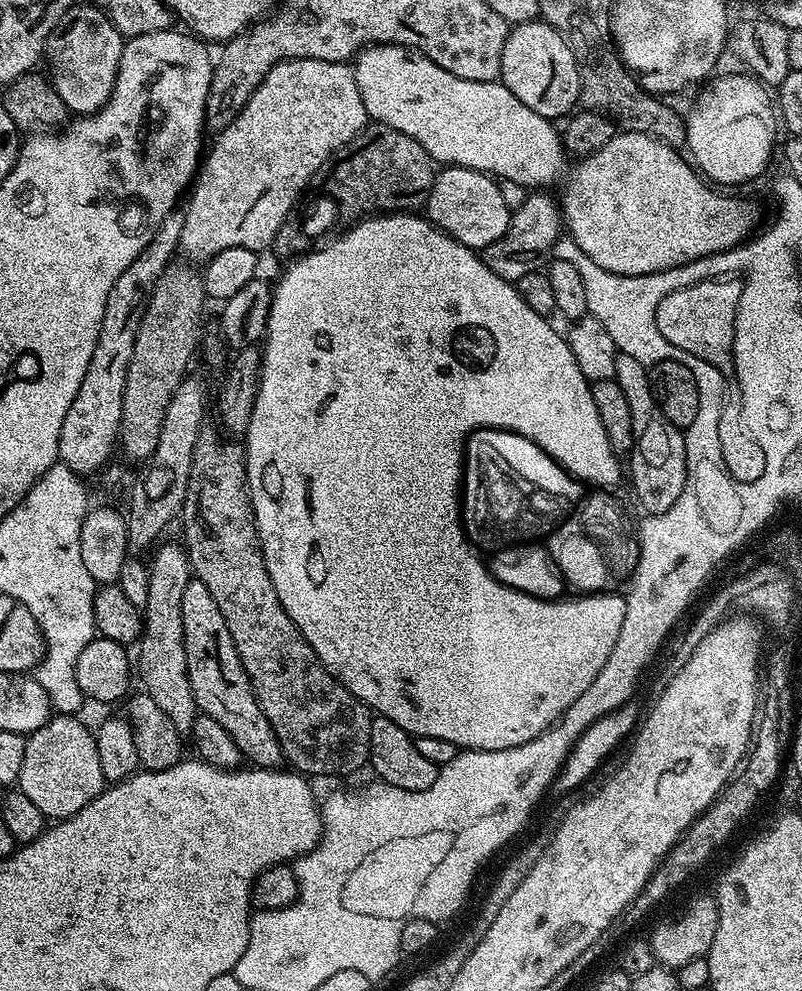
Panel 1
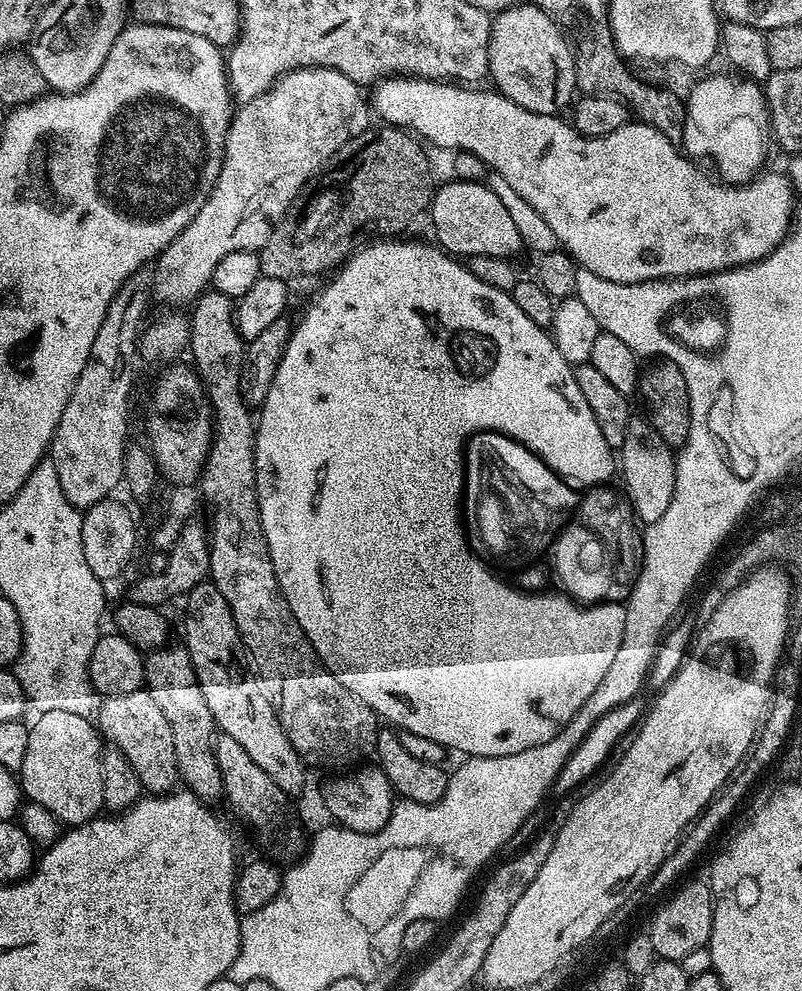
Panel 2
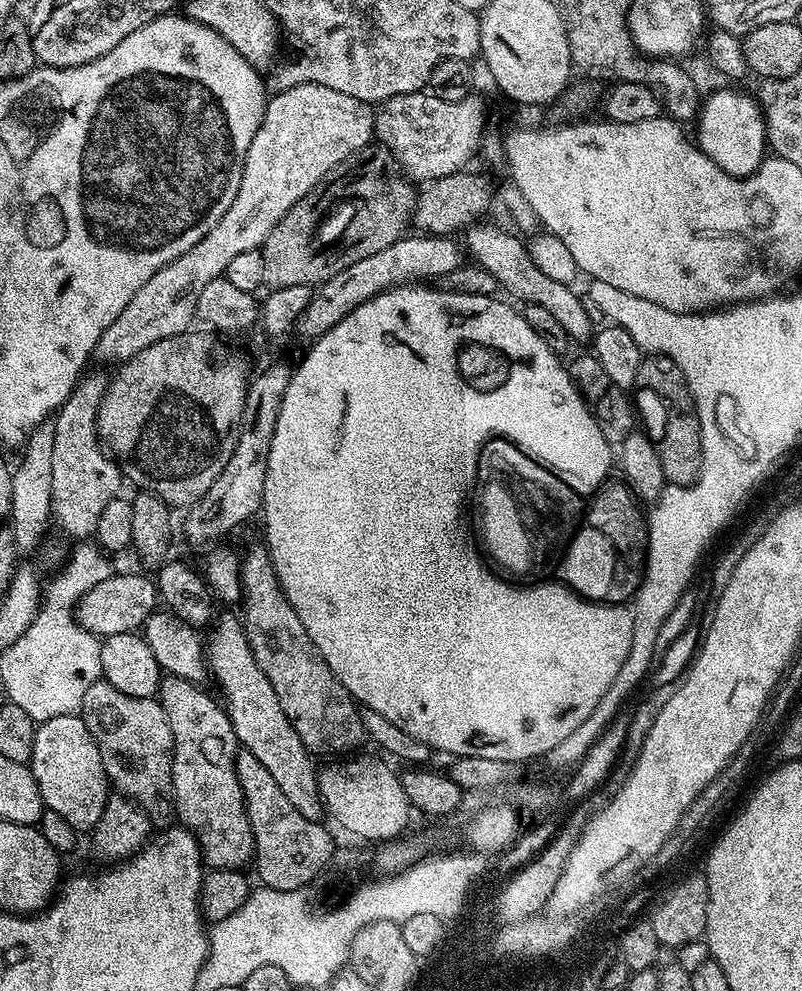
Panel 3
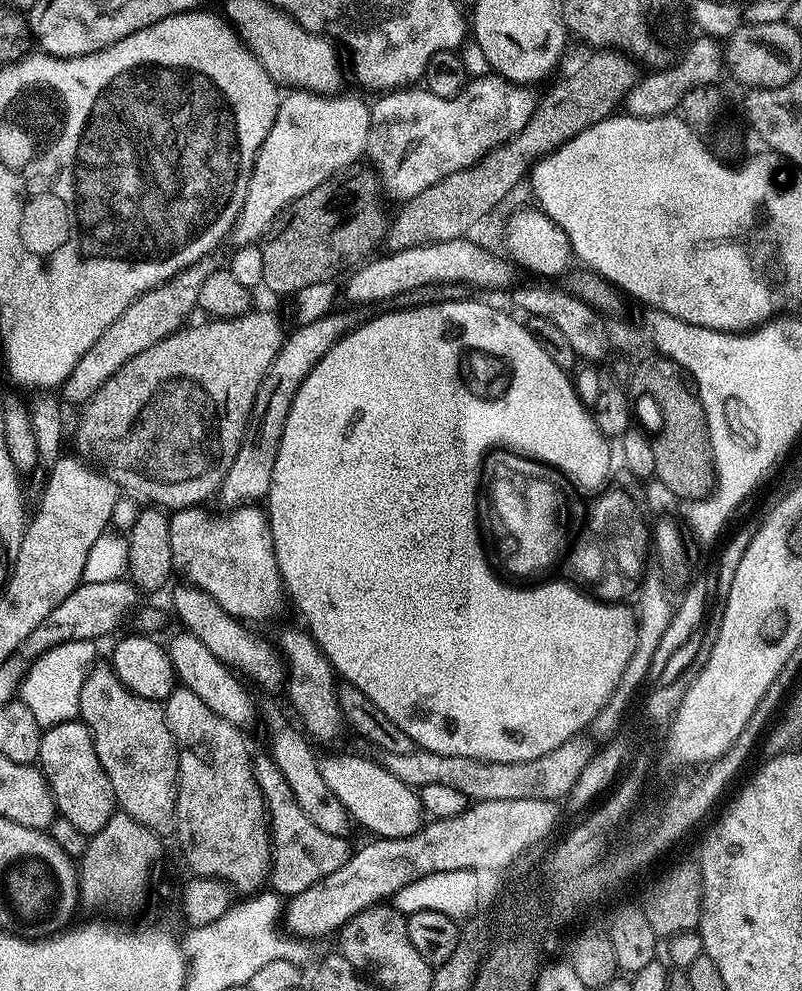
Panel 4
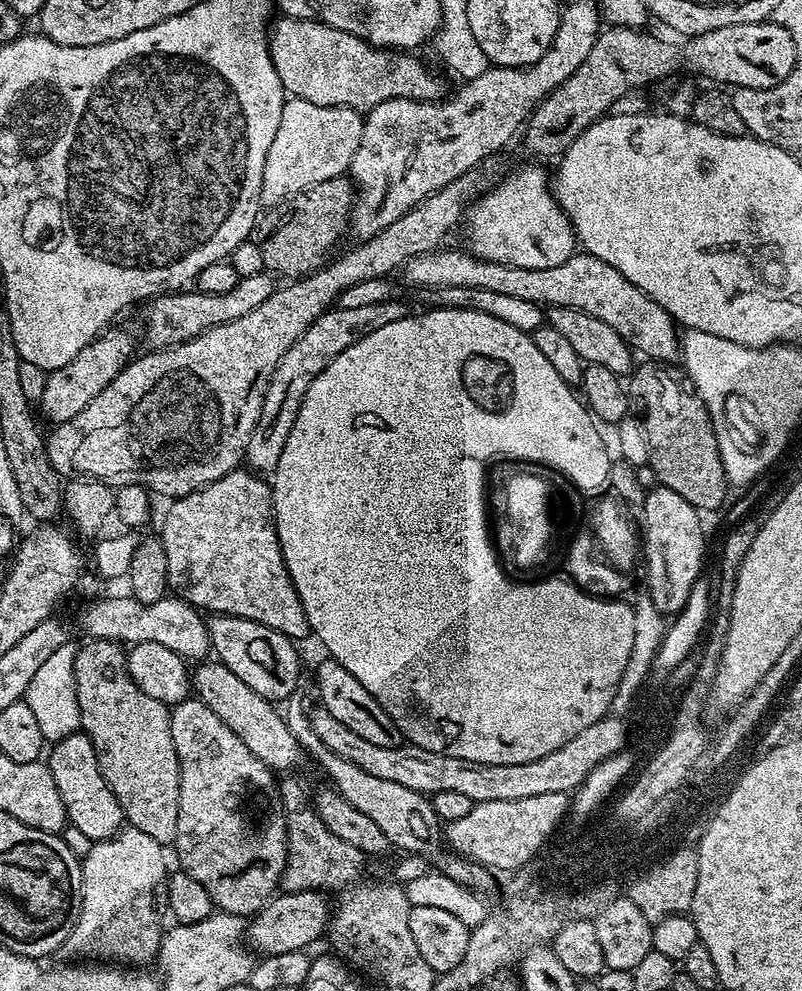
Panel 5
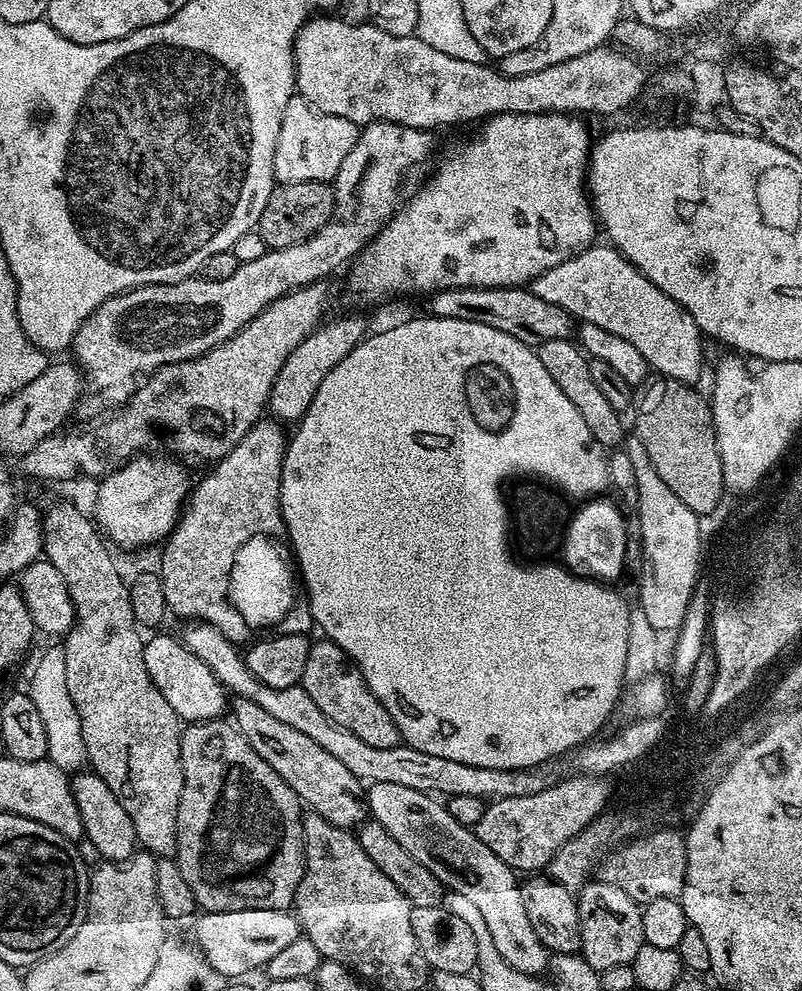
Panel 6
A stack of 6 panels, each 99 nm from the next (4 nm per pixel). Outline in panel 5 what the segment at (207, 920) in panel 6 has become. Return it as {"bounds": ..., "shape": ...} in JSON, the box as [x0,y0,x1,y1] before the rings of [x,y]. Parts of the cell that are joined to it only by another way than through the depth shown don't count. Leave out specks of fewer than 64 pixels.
{"bounds":[246,891,330,957],"shape":[[[323,891],[284,892],[268,901],[251,917],[246,928],[246,944],[261,957],[286,954],[287,951],[311,949],[316,939],[323,937],[330,928],[330,904]]]}

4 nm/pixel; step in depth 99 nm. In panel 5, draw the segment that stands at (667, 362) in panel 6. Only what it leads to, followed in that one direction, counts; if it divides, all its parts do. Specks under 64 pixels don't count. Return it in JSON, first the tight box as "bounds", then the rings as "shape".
{"bounds":[402,250,682,362],"shape":[[[437,250],[425,256],[415,256],[402,269],[403,279],[416,288],[441,288],[442,286],[466,286],[478,290],[494,290],[513,298],[523,298],[541,306],[573,308],[586,314],[594,314],[606,326],[618,330],[625,342],[637,353],[652,362],[669,362],[680,356],[682,343],[678,325],[672,315],[654,298],[647,296],[630,278],[626,278],[614,266],[587,254],[574,254],[562,262],[562,266],[549,268],[523,268],[502,262],[478,259],[471,253]]]}

